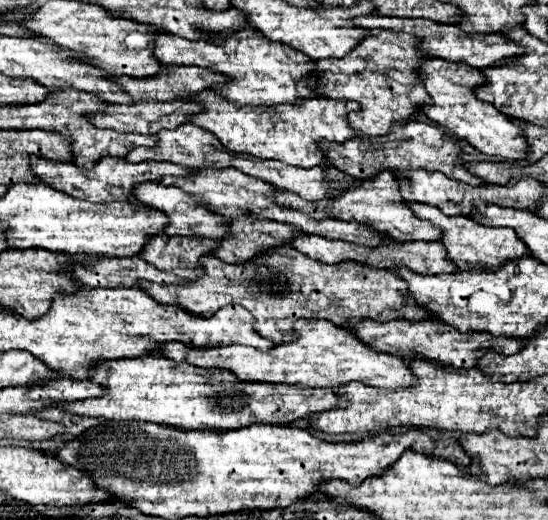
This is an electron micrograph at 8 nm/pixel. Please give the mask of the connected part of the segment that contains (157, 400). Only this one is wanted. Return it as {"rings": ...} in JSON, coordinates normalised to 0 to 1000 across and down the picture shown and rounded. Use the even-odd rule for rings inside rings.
{"rings":[[[294,681],[239,688],[239,692],[214,692],[214,696],[181,696],[170,708],[170,735],[184,735],[192,742],[192,758],[184,765],[162,765],[155,773],[137,773],[133,781],[115,781],[115,788],[144,796],[144,800],[170,800],[170,804],[195,804],[195,808],[261,808],[301,815],[334,827],[432,827],[443,819],[462,819],[473,812],[487,815],[531,815],[538,808],[560,804],[564,796],[608,788],[630,781],[622,765],[608,754],[608,746],[549,746],[549,742],[520,742],[520,738],[480,738],[480,735],[440,735],[418,712],[378,712],[356,708],[341,696],[316,696]]]}

